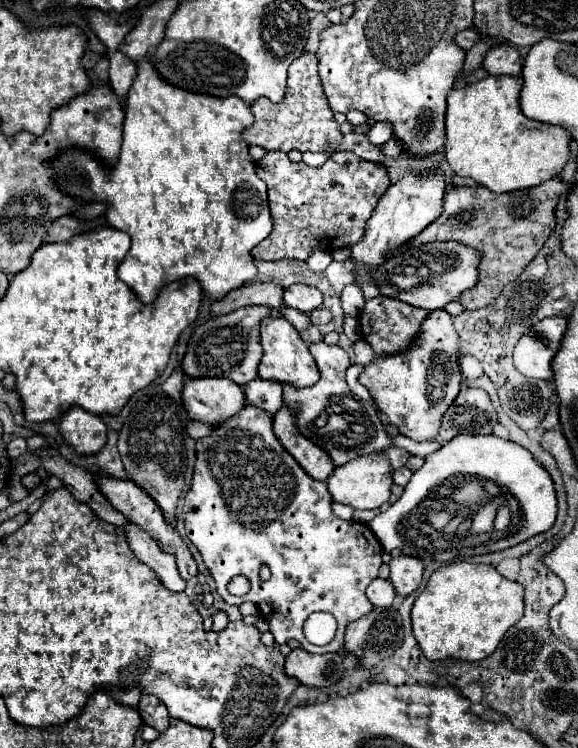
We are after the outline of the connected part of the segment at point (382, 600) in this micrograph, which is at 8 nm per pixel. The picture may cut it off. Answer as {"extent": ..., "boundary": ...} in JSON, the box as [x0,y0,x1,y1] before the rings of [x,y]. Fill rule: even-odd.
{"extent":[366,578,396,608],"boundary":[[[376,578],[376,580],[372,580],[372,584],[368,586],[366,596],[368,596],[368,600],[372,602],[372,606],[376,606],[376,608],[390,608],[392,602],[394,602],[396,592],[394,592],[390,580]]]}

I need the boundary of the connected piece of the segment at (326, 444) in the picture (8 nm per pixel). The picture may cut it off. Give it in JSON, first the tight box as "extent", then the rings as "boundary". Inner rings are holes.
{"extent":[284,342,442,466],"boundary":[[[324,342],[312,344],[310,352],[320,368],[320,380],[318,384],[310,388],[290,388],[284,386],[284,406],[288,406],[296,418],[296,428],[302,436],[306,436],[310,442],[318,444],[322,450],[328,452],[334,466],[342,466],[358,456],[368,456],[372,452],[386,450],[390,446],[402,446],[414,456],[428,456],[442,448],[442,442],[414,442],[404,436],[396,436],[390,440],[390,436],[384,432],[384,424],[380,420],[378,410],[370,404],[364,406],[360,400],[354,398],[346,384],[346,370],[350,366],[348,354],[340,346],[328,346]]]}

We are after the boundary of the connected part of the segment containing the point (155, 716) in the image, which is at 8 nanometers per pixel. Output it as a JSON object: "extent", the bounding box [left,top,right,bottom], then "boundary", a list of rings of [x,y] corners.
{"extent":[138,694,170,732],"boundary":[[[150,694],[142,696],[142,700],[140,700],[140,704],[138,704],[138,712],[140,712],[142,720],[144,720],[148,726],[156,728],[158,732],[164,732],[164,730],[168,728],[170,714],[168,714],[166,706],[164,706],[156,696],[150,696]]]}

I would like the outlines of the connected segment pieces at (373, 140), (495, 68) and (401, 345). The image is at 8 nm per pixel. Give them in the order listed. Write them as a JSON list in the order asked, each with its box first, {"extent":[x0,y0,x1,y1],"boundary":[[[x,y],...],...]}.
[{"extent":[366,122,392,144],"boundary":[[[376,122],[366,136],[368,136],[370,144],[384,144],[392,138],[392,126],[386,122]]]},{"extent":[482,44,522,76],"boundary":[[[496,44],[488,50],[484,62],[482,62],[482,68],[488,72],[488,74],[510,74],[510,76],[518,76],[520,70],[522,70],[522,60],[520,60],[520,54],[516,52],[514,46],[510,44]]]},{"extent":[358,296,428,356],"boundary":[[[376,296],[374,300],[368,300],[358,322],[360,322],[360,334],[362,338],[374,348],[378,356],[392,356],[398,352],[406,352],[416,340],[422,330],[422,322],[428,318],[428,312],[416,306],[410,306],[402,300],[388,298],[388,296]]]}]

